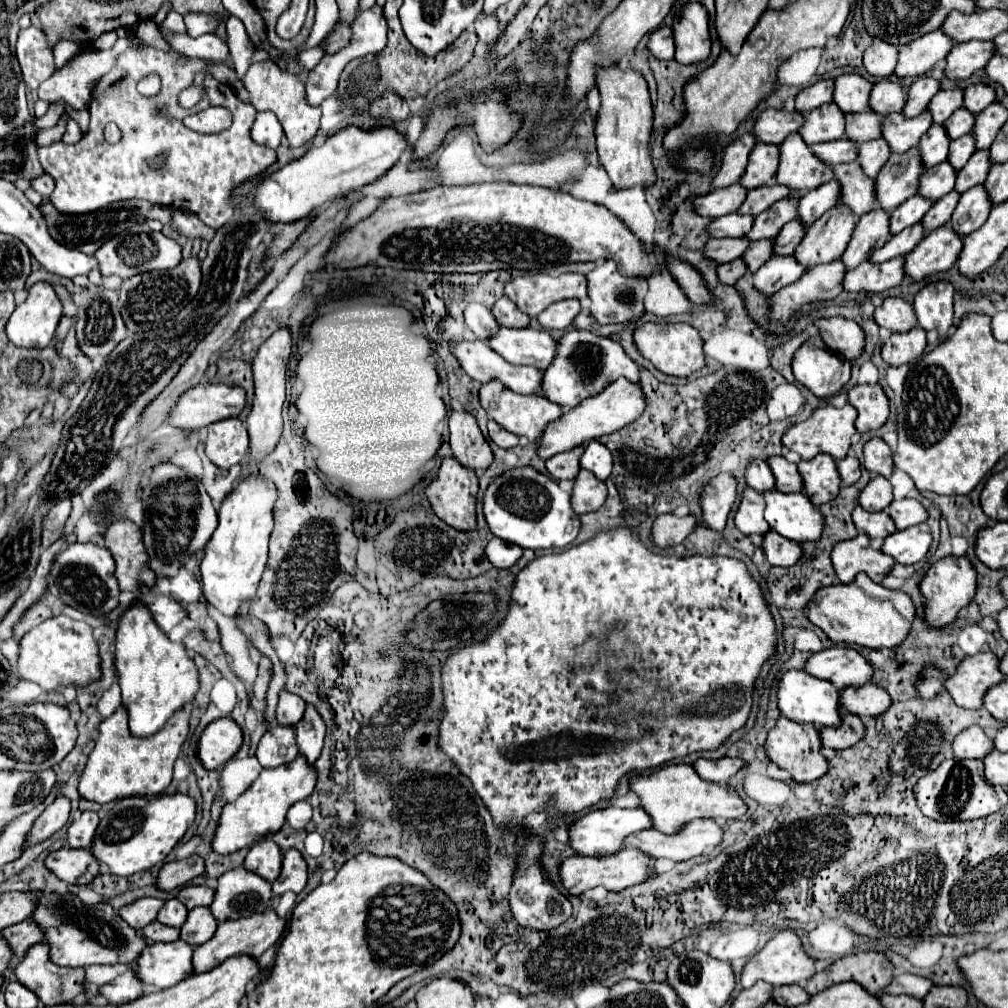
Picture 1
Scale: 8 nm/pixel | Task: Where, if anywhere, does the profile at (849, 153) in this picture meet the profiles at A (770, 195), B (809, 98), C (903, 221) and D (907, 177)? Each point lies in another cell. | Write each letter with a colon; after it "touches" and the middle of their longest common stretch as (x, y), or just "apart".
A: apart
B: apart
C: apart
D: apart

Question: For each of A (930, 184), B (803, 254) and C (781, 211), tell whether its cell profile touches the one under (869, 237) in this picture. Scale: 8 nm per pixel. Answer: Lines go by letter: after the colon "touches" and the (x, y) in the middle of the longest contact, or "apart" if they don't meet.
A: apart
B: touches (849, 238)
C: apart

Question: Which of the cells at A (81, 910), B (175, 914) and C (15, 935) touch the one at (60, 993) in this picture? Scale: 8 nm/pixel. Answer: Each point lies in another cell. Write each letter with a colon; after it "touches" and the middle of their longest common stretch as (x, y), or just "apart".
A: touches (59, 964)
B: apart
C: touches (25, 954)

